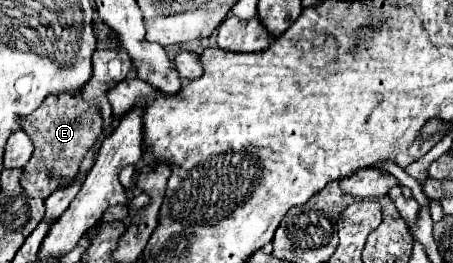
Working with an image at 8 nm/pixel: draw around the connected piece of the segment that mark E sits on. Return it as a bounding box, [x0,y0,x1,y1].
[22,94,102,200]

